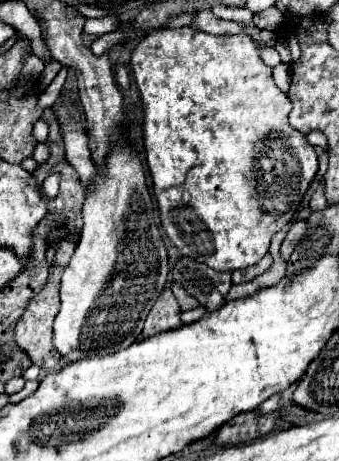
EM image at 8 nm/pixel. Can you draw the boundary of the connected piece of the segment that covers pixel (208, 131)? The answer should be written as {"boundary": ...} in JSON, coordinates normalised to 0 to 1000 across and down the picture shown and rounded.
{"boundary":[[[534,59],[534,63],[463,63],[463,67],[445,67],[434,80],[422,80],[422,89],[398,102],[386,119],[386,154],[398,163],[398,176],[422,215],[428,332],[434,332],[434,354],[445,367],[457,423],[463,423],[463,440],[475,458],[475,484],[499,523],[528,540],[534,553],[581,562],[587,570],[605,570],[634,588],[693,588],[693,584],[723,584],[735,575],[752,575],[794,544],[799,514],[835,488],[847,488],[858,471],[870,466],[870,458],[882,453],[894,436],[894,423],[906,419],[941,367],[929,323],[906,310],[900,293],[864,280],[847,262],[847,249],[858,241],[858,219],[811,184],[805,150],[776,137],[764,106],[735,76],[646,80],[646,76],[611,76],[599,67],[575,67],[563,59]]]}

